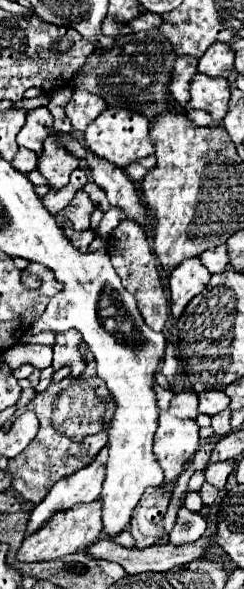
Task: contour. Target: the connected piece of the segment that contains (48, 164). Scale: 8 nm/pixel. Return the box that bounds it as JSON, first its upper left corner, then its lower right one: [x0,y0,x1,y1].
[38,135,80,189]

